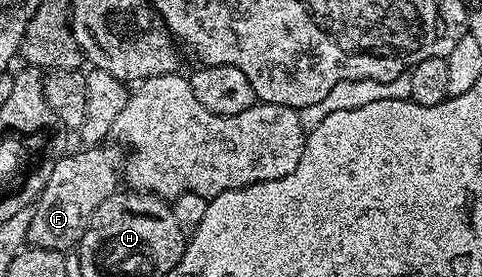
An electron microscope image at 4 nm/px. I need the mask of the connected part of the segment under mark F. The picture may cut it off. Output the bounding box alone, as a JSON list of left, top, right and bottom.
[27,145,124,252]

